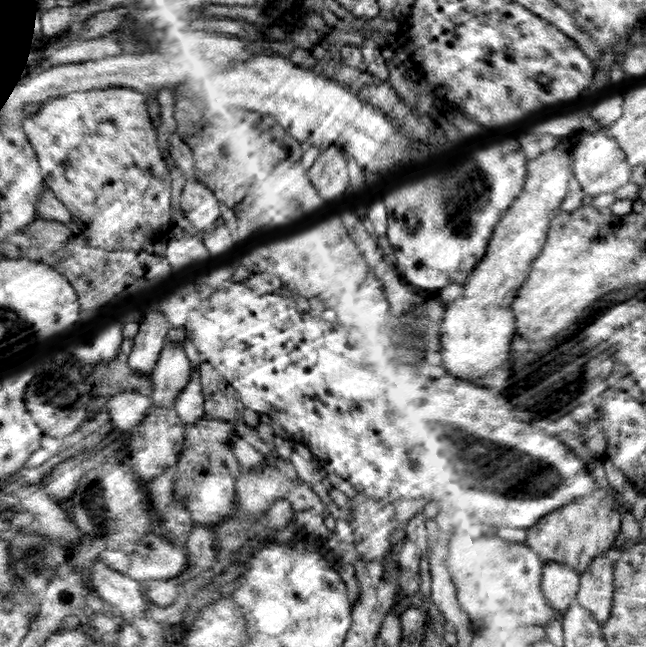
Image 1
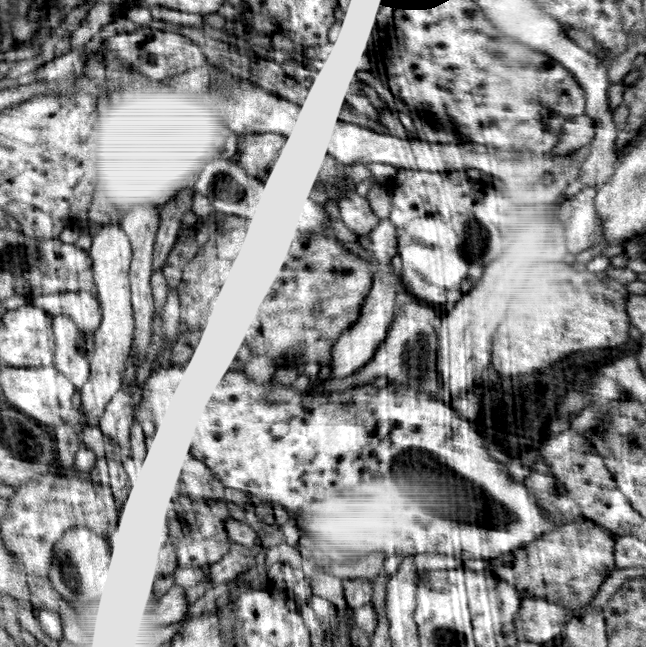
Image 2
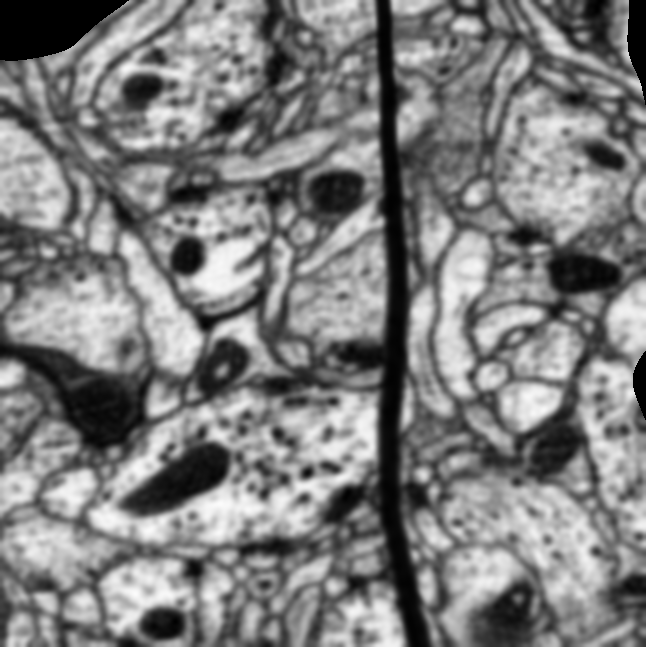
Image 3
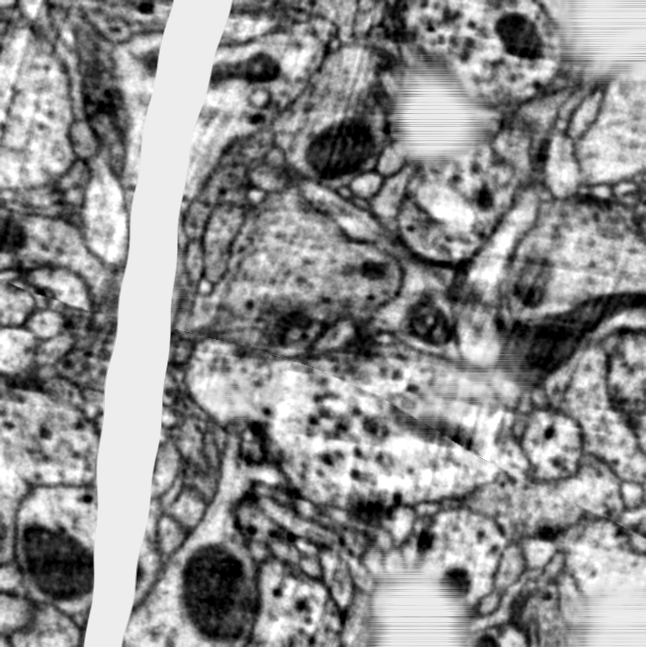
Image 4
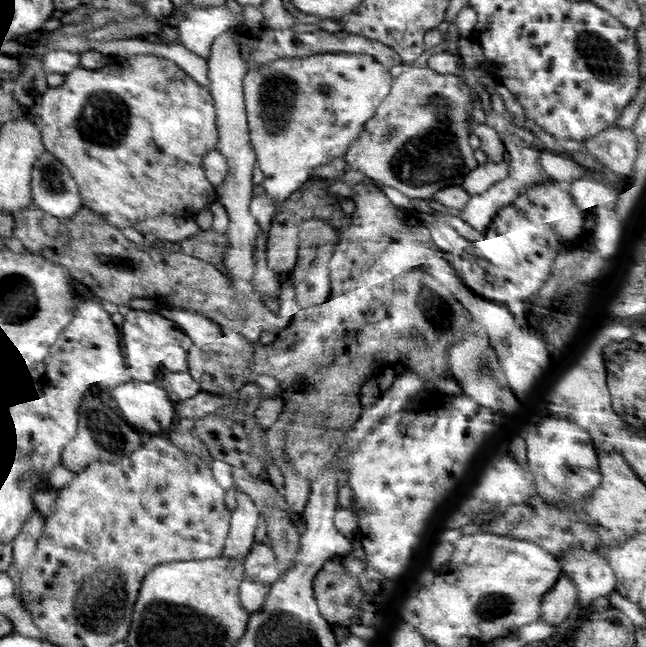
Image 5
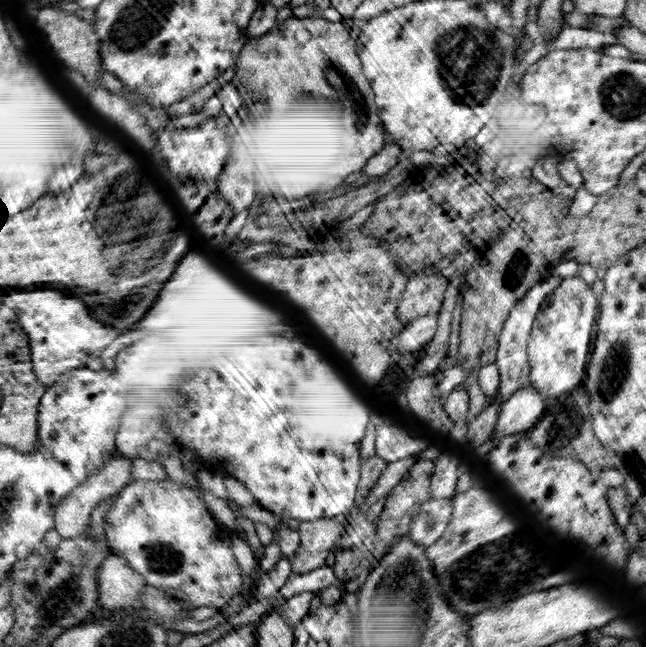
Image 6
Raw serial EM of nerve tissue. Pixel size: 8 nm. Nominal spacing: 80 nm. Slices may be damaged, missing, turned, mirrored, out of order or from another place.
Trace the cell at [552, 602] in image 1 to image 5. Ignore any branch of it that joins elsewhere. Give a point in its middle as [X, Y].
[555, 606]

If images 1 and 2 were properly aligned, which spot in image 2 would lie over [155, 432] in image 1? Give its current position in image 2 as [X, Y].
[107, 492]

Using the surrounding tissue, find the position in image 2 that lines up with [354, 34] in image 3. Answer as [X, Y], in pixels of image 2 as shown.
[285, 35]

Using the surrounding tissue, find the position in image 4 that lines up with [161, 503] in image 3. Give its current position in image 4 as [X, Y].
[450, 449]

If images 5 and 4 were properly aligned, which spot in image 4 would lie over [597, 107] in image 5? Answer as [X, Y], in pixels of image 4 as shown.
[519, 84]

